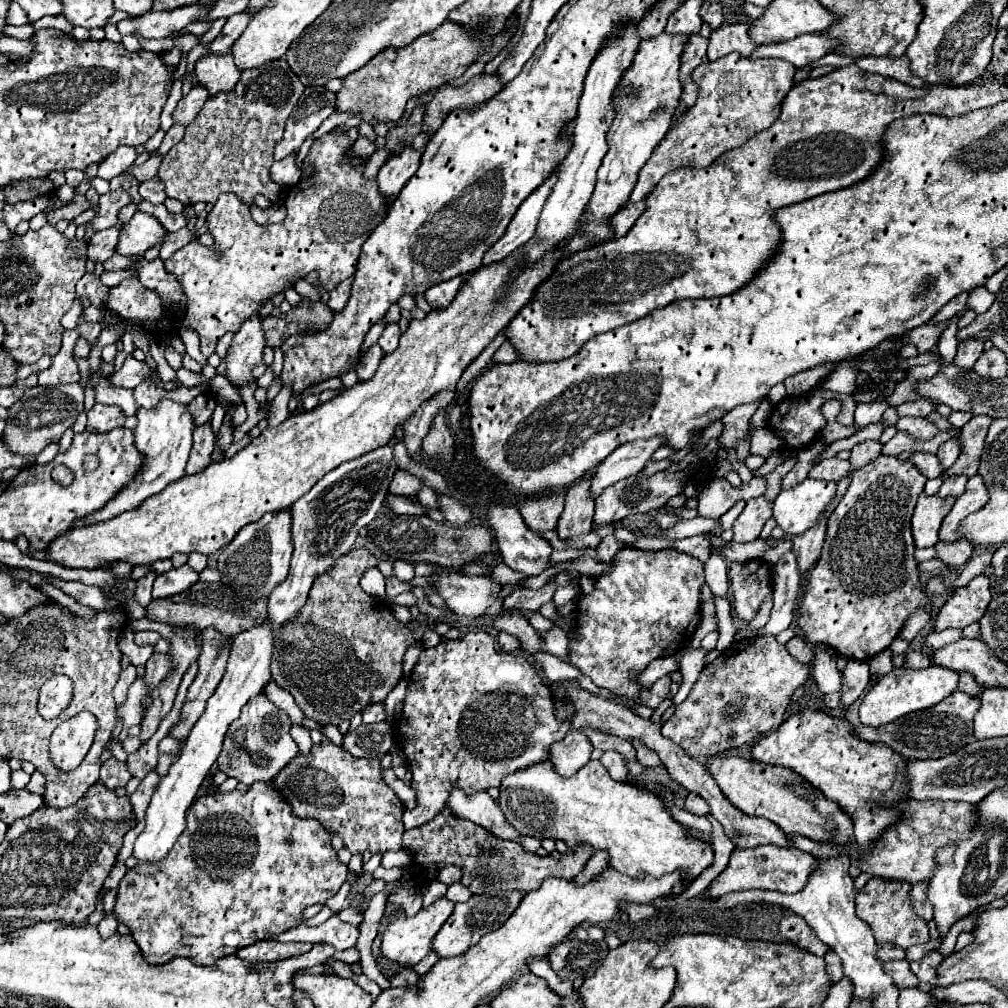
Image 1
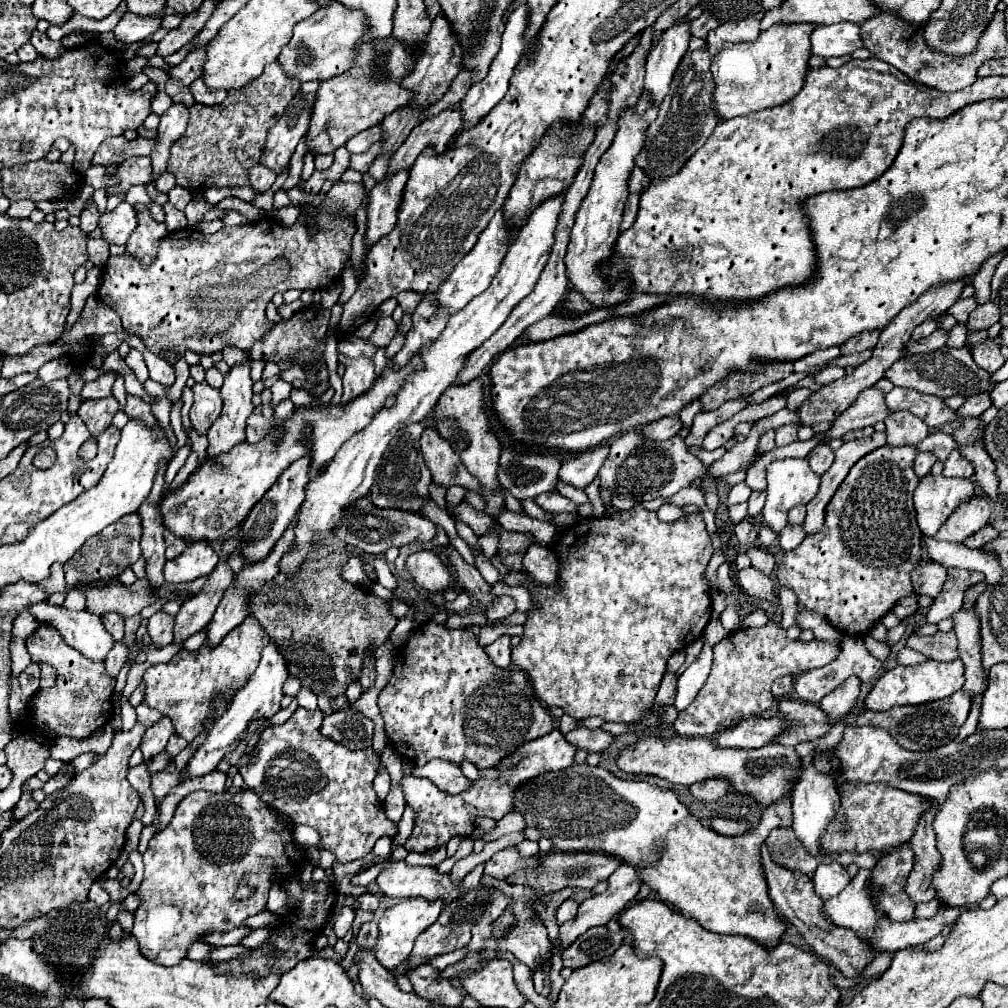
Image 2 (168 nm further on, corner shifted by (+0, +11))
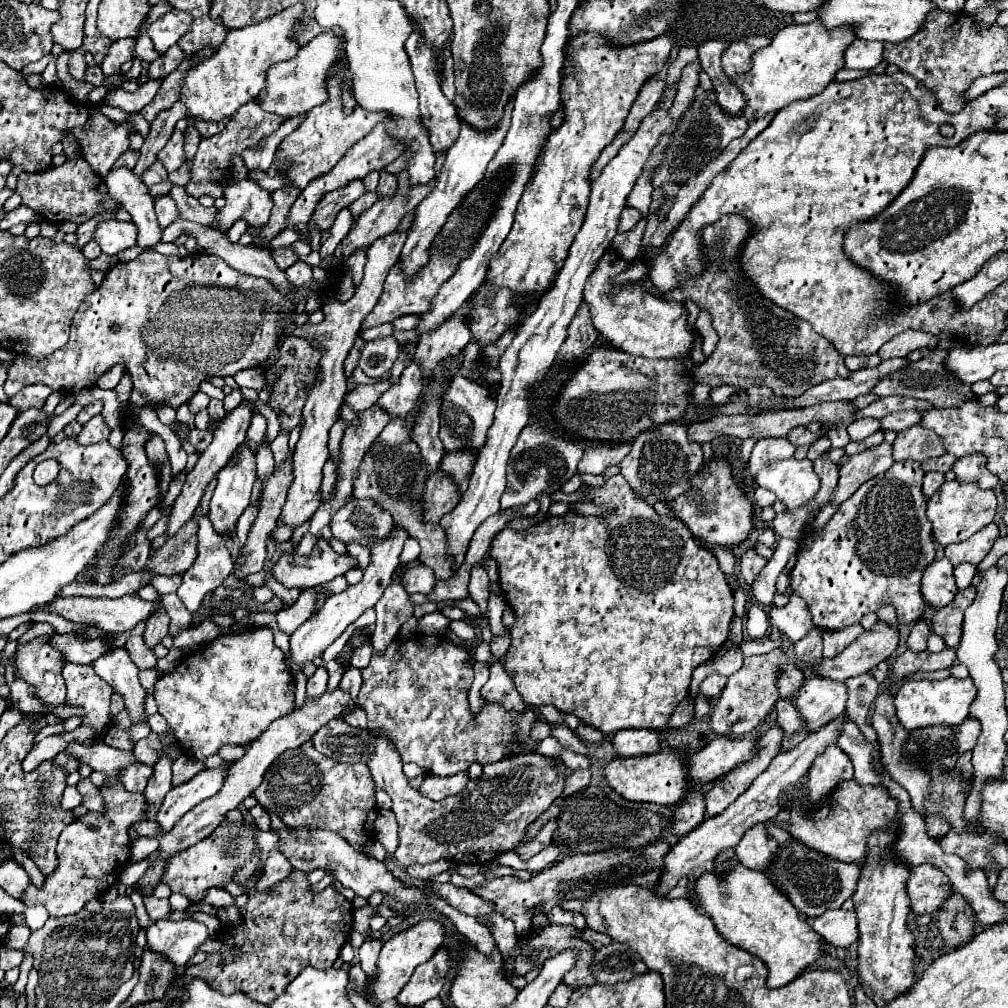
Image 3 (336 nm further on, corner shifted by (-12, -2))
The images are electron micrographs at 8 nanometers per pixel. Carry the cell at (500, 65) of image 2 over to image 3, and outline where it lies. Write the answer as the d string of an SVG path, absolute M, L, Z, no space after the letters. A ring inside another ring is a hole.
M512 101L506 105L506 111L504 111L504 117L502 117L502 123L498 129L490 131L490 133L482 133L482 131L476 131L472 129L470 125L462 123L462 131L460 131L460 137L456 141L456 145L452 145L446 153L446 161L438 173L438 179L436 179L436 187L432 189L432 193L416 207L416 219L414 219L414 225L412 225L412 231L408 233L408 239L404 243L404 249L400 253L400 263L402 263L402 269L404 269L404 277L412 279L416 277L416 273L428 263L428 257L430 257L430 245L436 237L436 233L440 233L440 229L444 227L444 221L448 219L448 213L452 213L456 209L456 205L460 205L462 197L466 197L484 177L486 173L486 167L488 163L492 161L492 157L496 155L498 147L502 145L504 141L504 135L510 127L510 113L512 113Z

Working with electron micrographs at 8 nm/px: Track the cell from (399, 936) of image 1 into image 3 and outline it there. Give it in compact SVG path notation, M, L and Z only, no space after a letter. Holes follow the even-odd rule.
M424 919L420 923L416 923L414 927L402 931L402 933L396 933L392 935L384 945L382 945L382 951L380 951L380 957L378 957L378 973L376 977L366 985L366 991L368 991L368 997L378 1005L386 999L394 999L396 993L400 993L400 989L408 983L408 979L412 977L414 969L428 961L442 945L444 941L444 927L434 921L434 919Z

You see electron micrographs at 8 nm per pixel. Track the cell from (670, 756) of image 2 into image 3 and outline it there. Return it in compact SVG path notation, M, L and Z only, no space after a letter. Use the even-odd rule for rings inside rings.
M662 749L650 757L630 757L630 759L614 759L604 767L606 783L624 799L636 803L654 803L654 805L674 805L682 801L688 793L686 783L686 759L680 757L682 751Z

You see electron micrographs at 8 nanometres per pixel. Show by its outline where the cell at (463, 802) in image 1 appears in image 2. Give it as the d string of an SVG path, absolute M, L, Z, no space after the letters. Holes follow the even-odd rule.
M432 760L426 766L416 768L414 774L432 780L442 792L448 792L452 796L464 792L472 784L456 764L450 764L446 760Z

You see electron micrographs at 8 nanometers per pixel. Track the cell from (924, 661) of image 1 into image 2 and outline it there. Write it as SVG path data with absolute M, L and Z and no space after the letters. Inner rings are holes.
M864 636L863 638L866 649L870 652L872 656L880 660L881 662L885 662L886 658L889 656L890 648L883 644L882 642L868 636Z

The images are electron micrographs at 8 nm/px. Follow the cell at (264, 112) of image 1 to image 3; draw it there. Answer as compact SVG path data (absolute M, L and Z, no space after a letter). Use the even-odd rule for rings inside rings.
M250 101L248 105L240 107L232 121L226 125L226 129L222 133L218 133L216 137L210 137L210 139L202 139L200 141L200 147L198 147L198 153L194 157L194 161L190 161L190 169L192 169L192 181L214 181L214 183L224 183L228 173L230 173L230 157L232 155L242 155L244 149L250 149L250 147L256 147L258 141L264 137L264 135L270 135L274 133L280 123L284 119L282 117L276 117L272 113L266 113L264 109L260 109L260 105L256 101Z

